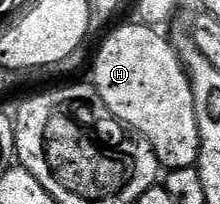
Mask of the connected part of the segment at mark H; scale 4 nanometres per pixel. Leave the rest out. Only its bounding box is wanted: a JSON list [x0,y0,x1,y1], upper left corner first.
[93,24,199,170]

